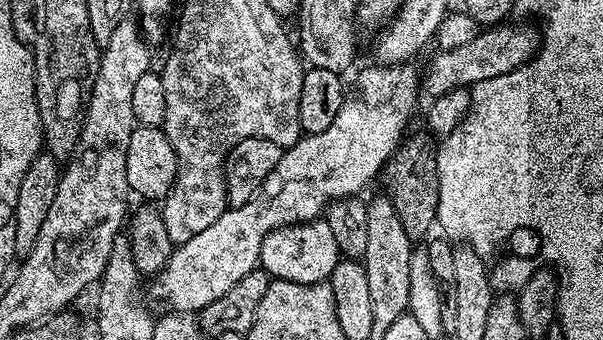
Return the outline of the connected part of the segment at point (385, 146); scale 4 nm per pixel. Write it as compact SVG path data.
M371 64L347 87L342 108L338 108L338 116L334 116L334 124L326 128L326 132L304 134L300 141L293 142L281 153L278 168L266 176L262 188L246 204L225 210L210 228L198 232L198 236L179 243L173 249L166 268L155 275L152 294L160 302L165 302L169 311L178 314L192 314L206 308L206 304L214 304L230 288L242 280L251 270L257 269L260 260L262 240L269 232L280 226L294 226L297 222L315 222L325 213L329 202L338 202L341 198L359 195L360 189L383 171L385 162L400 145L409 129L408 120L418 110L421 75L412 64L399 66L382 66Z

